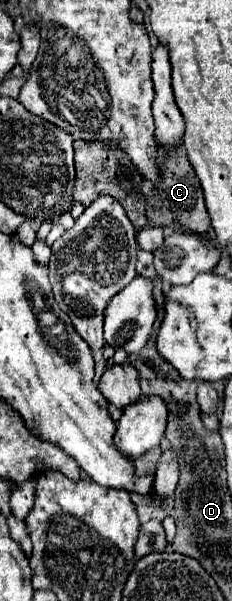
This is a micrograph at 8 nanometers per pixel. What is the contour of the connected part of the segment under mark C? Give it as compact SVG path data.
M74 141L74 161L76 161L76 183L72 199L88 207L98 195L110 195L114 199L124 199L122 207L136 229L142 227L172 227L178 231L180 227L190 233L206 235L210 231L210 215L204 205L204 193L200 181L188 163L184 149L176 149L172 153L158 153L156 163L160 171L160 181L154 185L146 181L134 163L118 149L118 145L100 143L100 141Z

